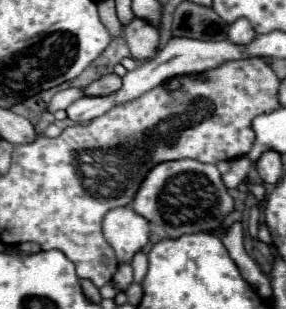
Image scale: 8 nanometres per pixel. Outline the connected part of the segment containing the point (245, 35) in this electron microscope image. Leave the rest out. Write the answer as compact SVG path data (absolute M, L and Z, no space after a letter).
M237 19L231 27L229 27L229 41L237 43L237 45L245 45L247 41L255 39L255 29L251 29L251 23L247 19Z

